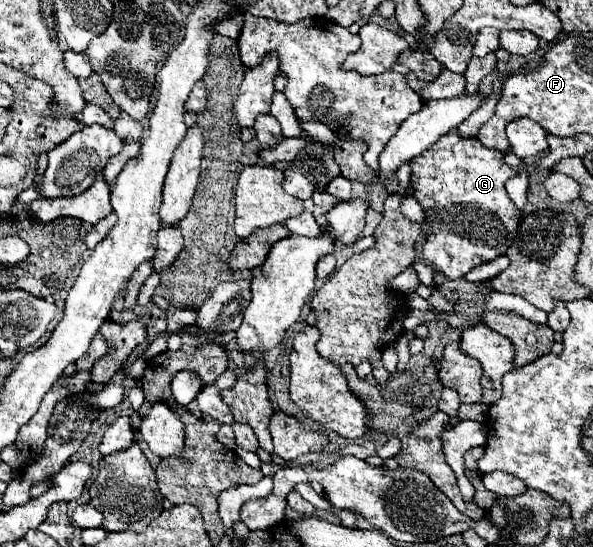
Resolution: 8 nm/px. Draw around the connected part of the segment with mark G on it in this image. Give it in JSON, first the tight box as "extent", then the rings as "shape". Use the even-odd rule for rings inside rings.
{"extent":[411,129,521,279],"shape":[[[453,129],[411,163],[411,179],[415,183],[413,195],[425,209],[427,241],[423,247],[423,259],[433,267],[435,273],[441,273],[445,279],[461,279],[473,267],[505,255],[517,235],[521,211],[515,207],[505,191],[505,181],[515,177],[517,171],[503,159],[505,153],[491,151],[489,147],[483,147],[477,137],[461,137],[459,131]]]}

